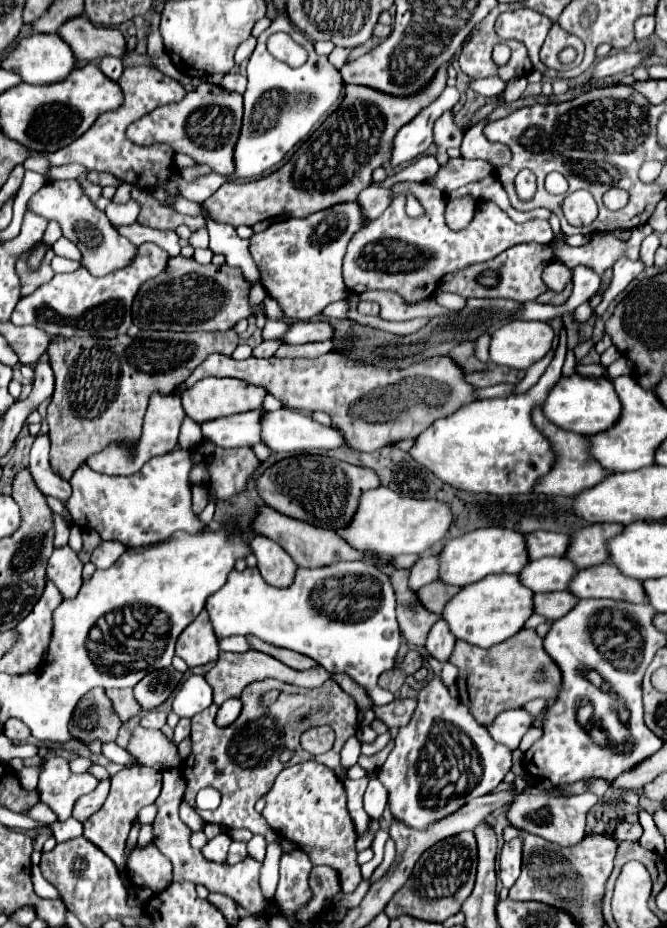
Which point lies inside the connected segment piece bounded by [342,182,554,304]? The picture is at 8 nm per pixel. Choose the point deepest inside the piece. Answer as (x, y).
(394, 252)

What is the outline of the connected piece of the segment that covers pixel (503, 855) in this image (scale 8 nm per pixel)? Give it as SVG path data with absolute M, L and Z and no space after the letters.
M514 838L502 846L500 852L500 880L504 888L512 888L520 876L522 864L522 838Z

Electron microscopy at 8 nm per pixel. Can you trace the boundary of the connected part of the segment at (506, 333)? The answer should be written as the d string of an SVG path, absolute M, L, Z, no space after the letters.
M512 320L492 334L490 360L494 364L526 370L542 360L552 348L552 326L548 322Z

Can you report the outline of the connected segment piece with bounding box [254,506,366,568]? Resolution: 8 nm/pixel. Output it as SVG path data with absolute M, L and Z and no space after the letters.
M262 508L254 522L254 530L262 536L272 538L278 542L300 568L322 568L336 562L350 562L350 560L366 560L366 552L360 552L352 548L344 538L340 538L336 532L314 528L312 524L302 524L300 520L290 520L290 516L280 516L280 512L274 512L272 508Z

